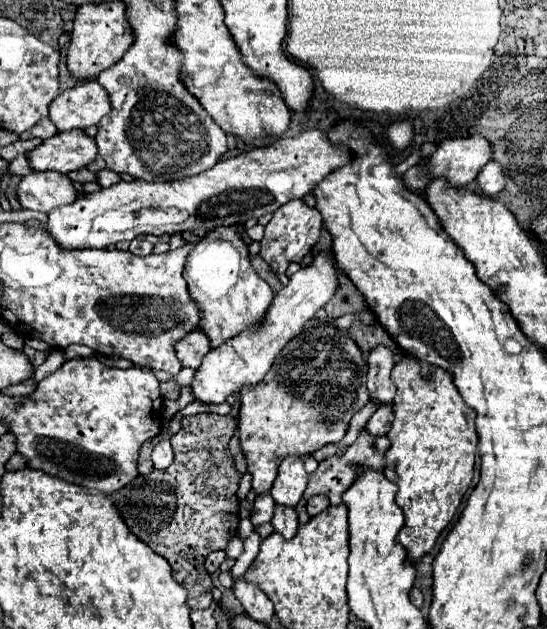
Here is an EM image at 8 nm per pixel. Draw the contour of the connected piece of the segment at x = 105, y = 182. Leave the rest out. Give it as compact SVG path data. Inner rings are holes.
M105 168L104 170L97 172L96 178L97 178L97 182L103 188L110 187L111 185L116 184L121 180L119 174L116 174L114 171L108 168Z

